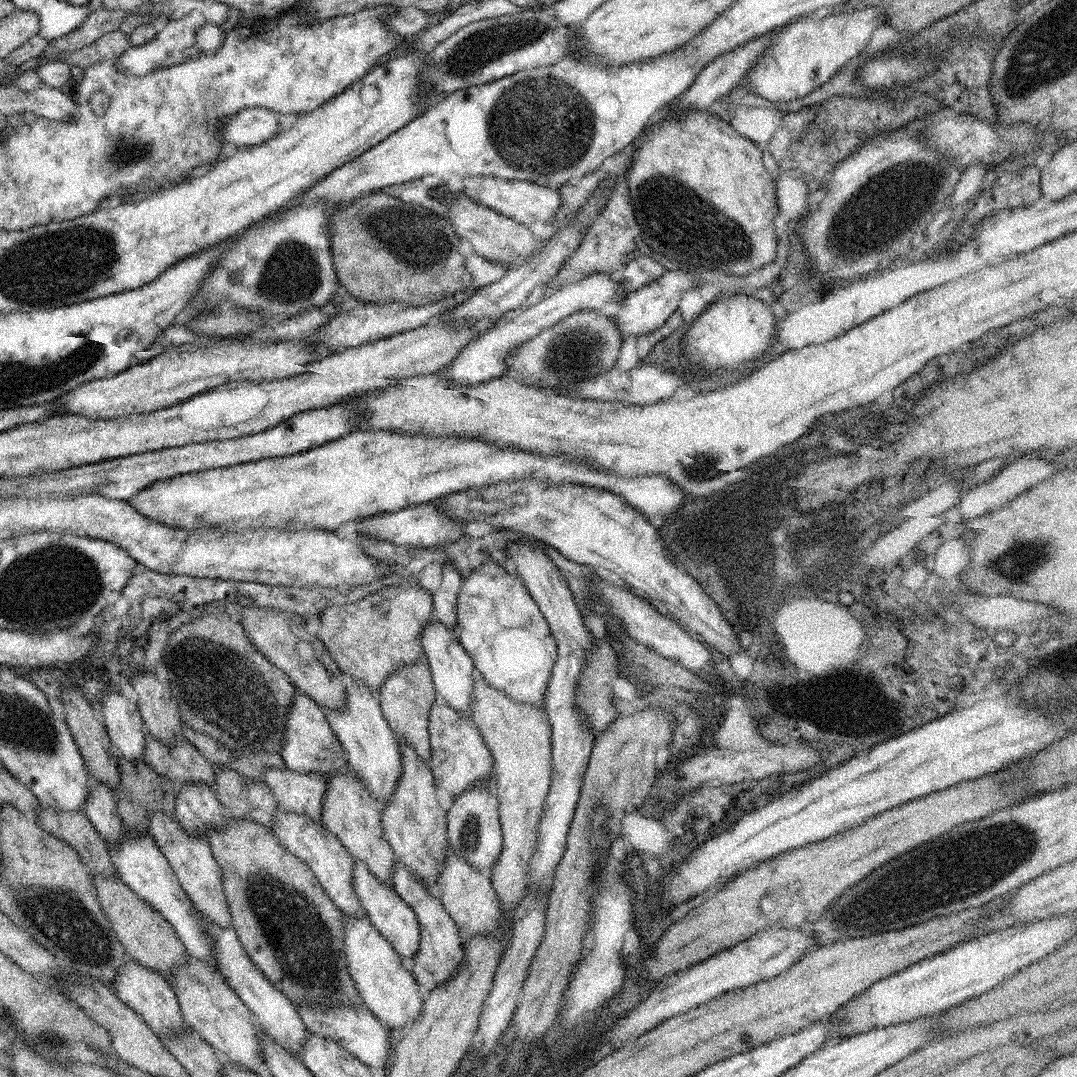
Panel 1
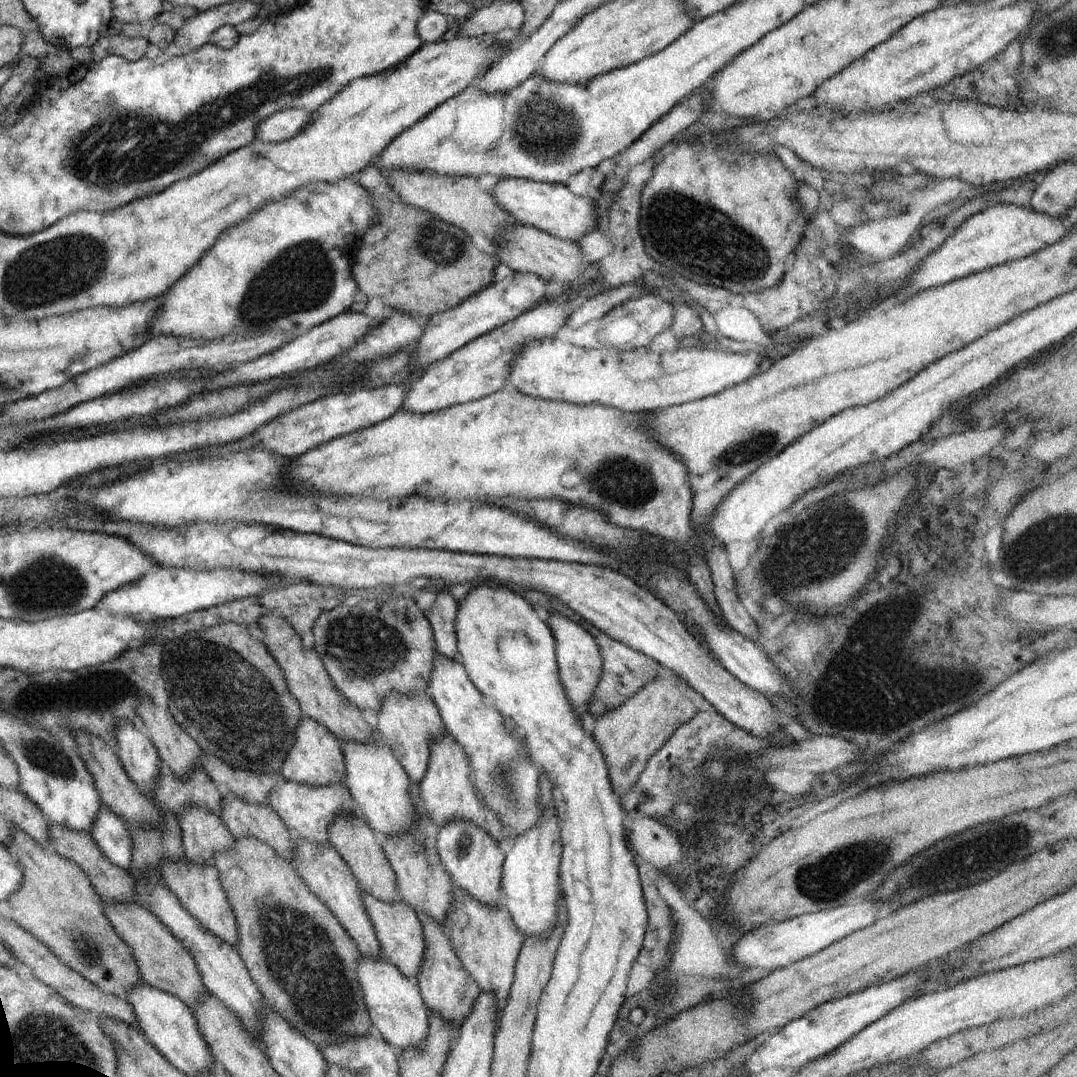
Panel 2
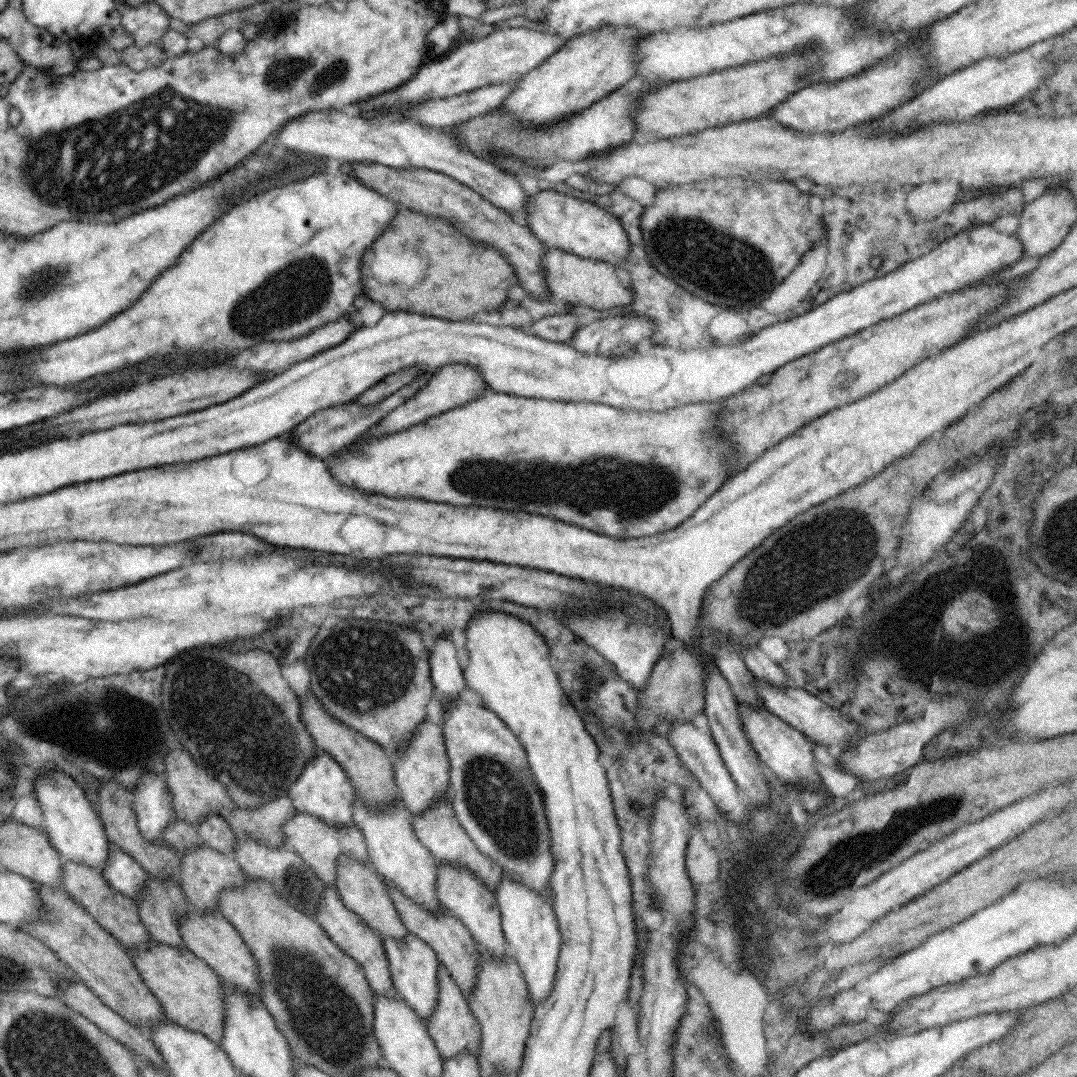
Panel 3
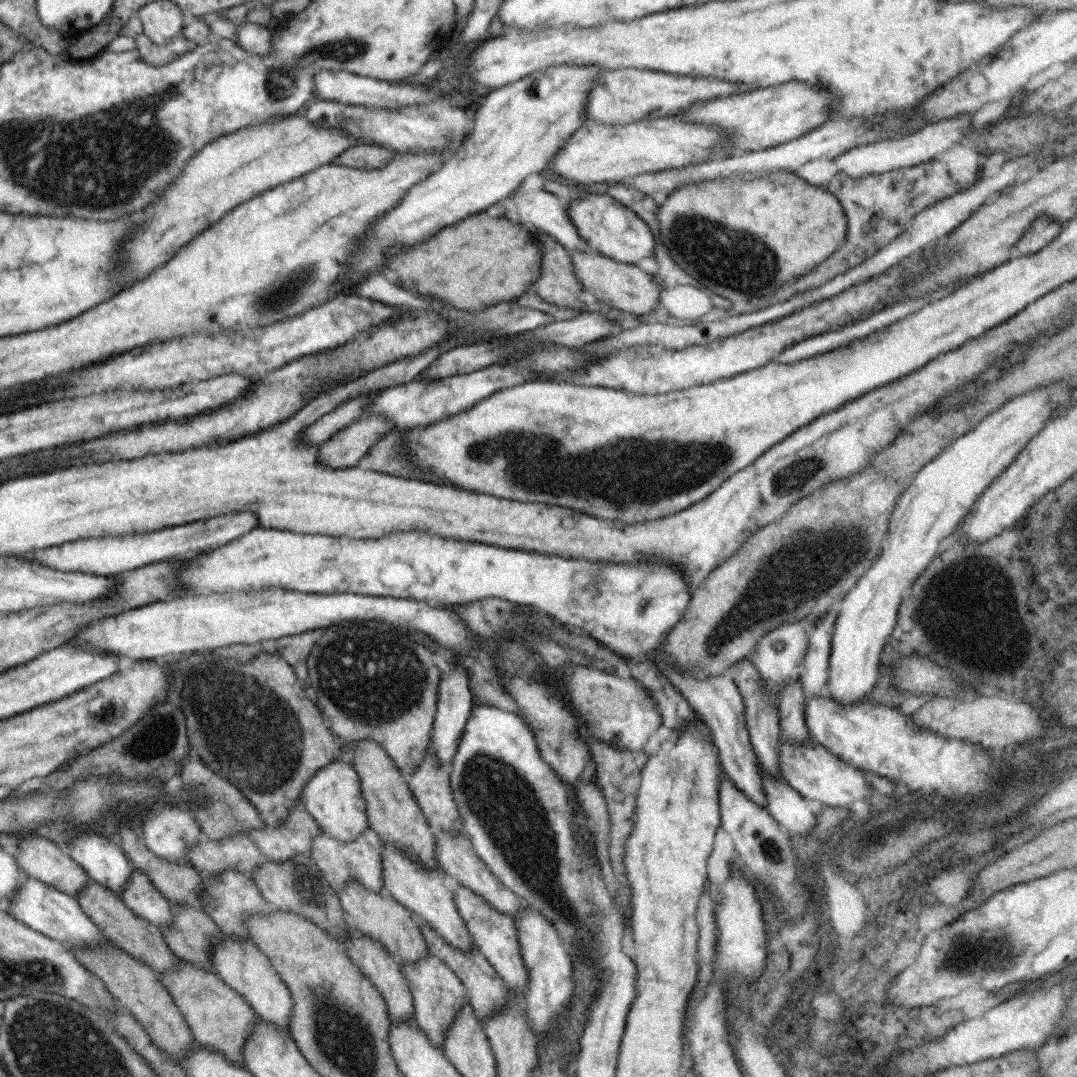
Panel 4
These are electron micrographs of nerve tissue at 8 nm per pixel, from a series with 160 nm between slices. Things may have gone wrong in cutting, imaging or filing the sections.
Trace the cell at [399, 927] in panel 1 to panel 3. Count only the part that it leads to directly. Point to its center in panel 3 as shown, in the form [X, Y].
[414, 967]

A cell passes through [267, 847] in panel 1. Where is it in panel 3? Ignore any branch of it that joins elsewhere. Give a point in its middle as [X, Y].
[320, 1001]

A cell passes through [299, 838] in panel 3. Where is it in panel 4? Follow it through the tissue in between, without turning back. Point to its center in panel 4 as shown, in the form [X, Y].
[363, 860]

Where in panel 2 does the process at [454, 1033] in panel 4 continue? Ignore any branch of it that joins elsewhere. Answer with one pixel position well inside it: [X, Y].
[447, 989]

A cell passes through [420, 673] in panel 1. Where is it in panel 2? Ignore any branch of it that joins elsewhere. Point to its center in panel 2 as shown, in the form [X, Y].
[410, 726]

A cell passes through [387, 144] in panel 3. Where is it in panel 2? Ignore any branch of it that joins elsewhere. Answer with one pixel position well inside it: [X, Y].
[281, 127]

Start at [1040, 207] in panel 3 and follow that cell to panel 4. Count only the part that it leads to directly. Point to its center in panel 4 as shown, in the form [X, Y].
[1043, 231]

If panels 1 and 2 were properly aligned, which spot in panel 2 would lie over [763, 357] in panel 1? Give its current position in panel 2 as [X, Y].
[771, 358]

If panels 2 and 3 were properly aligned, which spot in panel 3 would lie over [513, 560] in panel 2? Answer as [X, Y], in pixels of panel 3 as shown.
[509, 569]

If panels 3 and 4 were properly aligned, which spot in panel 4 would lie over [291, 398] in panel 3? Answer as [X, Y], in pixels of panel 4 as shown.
[295, 389]

